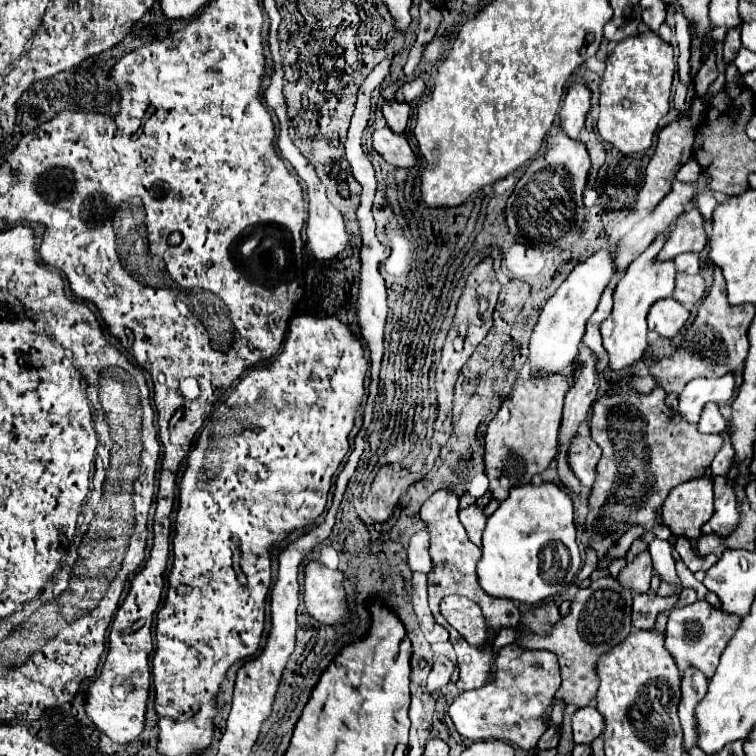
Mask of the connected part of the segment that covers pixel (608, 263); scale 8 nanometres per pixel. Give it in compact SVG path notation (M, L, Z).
M613 249L597 251L587 261L579 263L569 277L561 283L561 287L555 291L555 295L545 303L539 321L531 335L529 345L529 369L531 371L551 371L551 373L567 373L571 363L575 361L579 353L579 343L585 333L585 323L595 311L601 293L605 291L607 283L615 275L615 257Z

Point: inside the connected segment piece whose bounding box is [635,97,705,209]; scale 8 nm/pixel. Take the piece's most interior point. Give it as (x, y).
(674, 145)

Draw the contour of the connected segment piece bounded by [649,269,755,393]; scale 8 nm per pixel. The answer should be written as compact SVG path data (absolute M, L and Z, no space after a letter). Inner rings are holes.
M715 269L713 287L711 287L709 295L705 297L703 305L699 307L697 319L685 333L681 347L671 357L661 359L655 365L651 365L649 373L661 381L661 387L667 393L681 393L685 383L695 377L713 377L715 379L725 373L733 373L735 369L739 369L745 363L745 357L749 351L747 329L753 321L753 315L755 315L755 305L751 305L751 303L731 305L727 301L725 279Z

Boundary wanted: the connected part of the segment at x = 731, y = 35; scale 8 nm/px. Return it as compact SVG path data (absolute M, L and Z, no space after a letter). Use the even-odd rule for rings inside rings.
M733 27L733 29L729 29L727 39L723 43L723 61L733 63L739 49L741 49L741 29Z

